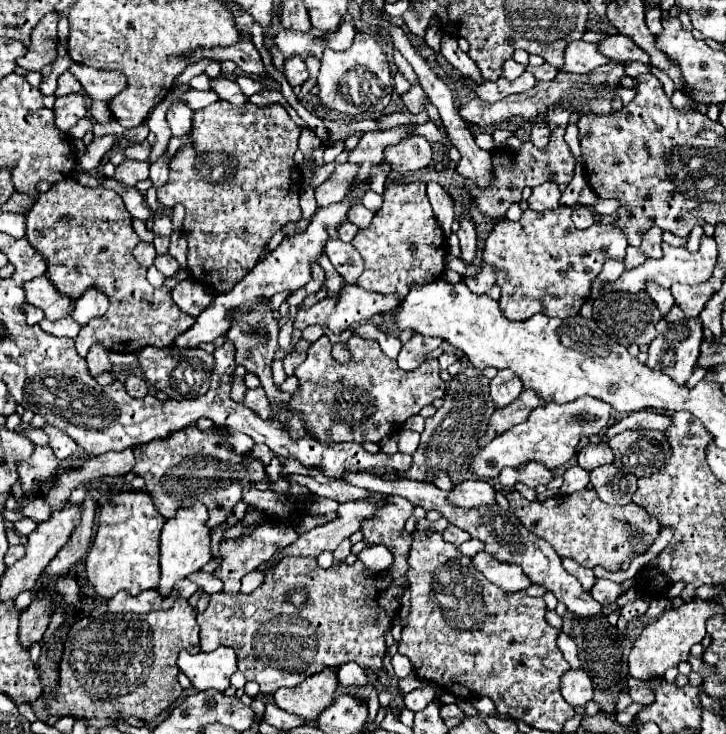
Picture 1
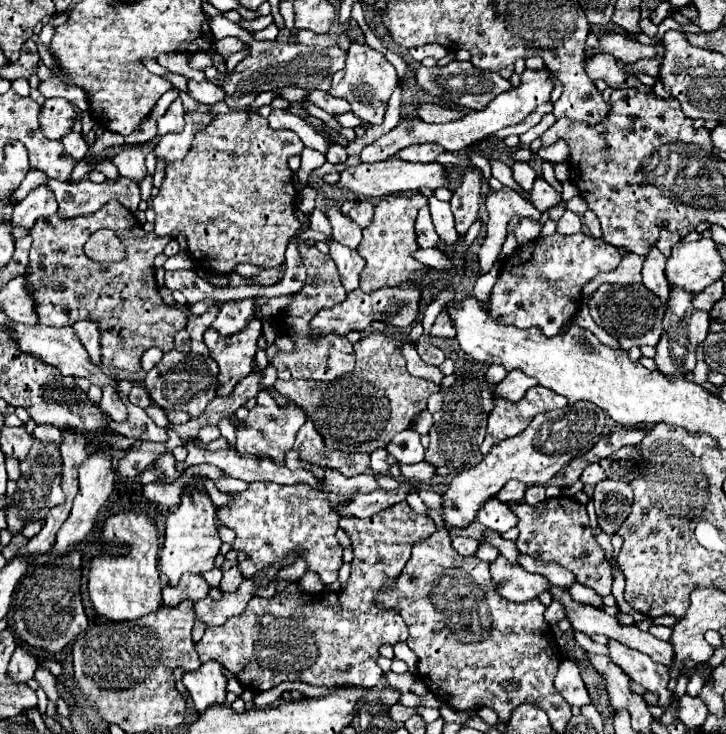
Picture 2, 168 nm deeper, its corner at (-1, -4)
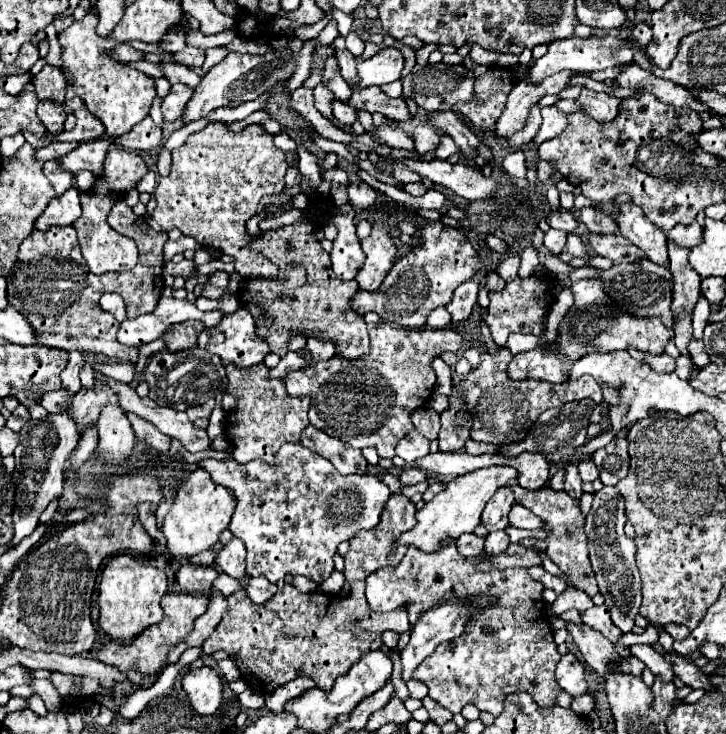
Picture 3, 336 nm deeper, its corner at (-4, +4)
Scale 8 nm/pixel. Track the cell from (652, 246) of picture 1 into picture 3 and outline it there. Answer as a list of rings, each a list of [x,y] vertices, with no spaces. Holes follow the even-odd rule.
[[[694,220],[692,224],[676,224],[668,232],[668,240],[676,240],[676,244],[684,244],[688,248],[702,244],[702,226]]]

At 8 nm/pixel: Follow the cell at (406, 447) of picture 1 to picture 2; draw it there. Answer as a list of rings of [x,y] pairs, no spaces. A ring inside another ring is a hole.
[[[407,428],[405,432],[397,434],[389,444],[387,444],[387,452],[393,454],[397,458],[397,462],[403,464],[415,464],[423,460],[425,448],[421,446],[421,438],[413,428]]]

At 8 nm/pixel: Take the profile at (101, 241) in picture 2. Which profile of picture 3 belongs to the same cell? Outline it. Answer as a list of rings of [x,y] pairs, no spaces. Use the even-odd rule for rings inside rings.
[[[114,148],[108,150],[106,160],[104,160],[104,172],[96,178],[96,184],[84,192],[80,196],[80,204],[82,204],[82,216],[78,220],[72,222],[72,226],[78,232],[78,242],[80,242],[80,250],[82,256],[86,258],[86,264],[90,268],[92,274],[106,274],[106,272],[124,272],[136,266],[138,260],[138,248],[134,244],[134,240],[118,234],[116,230],[112,230],[106,222],[110,208],[128,192],[132,190],[142,176],[148,172],[144,160],[140,154],[136,152],[128,152],[124,148]]]

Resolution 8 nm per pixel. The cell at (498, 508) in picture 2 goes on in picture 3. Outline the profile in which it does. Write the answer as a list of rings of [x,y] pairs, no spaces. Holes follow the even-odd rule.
[[[514,504],[512,506],[512,512],[510,512],[510,524],[516,526],[516,528],[526,528],[526,530],[538,530],[538,528],[544,528],[544,520],[540,520],[536,514],[528,512],[526,508],[522,508],[520,504]]]

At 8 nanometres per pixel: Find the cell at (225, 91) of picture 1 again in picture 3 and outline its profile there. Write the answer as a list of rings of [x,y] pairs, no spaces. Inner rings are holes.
[[[162,62],[162,64],[160,64],[160,68],[162,68],[164,78],[166,78],[170,84],[178,84],[178,82],[182,82],[182,84],[188,84],[188,86],[192,86],[192,88],[194,88],[194,86],[202,80],[194,70],[186,68],[186,66],[180,66],[180,64]]]

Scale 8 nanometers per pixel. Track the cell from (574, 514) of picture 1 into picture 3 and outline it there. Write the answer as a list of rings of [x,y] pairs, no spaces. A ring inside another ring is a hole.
[[[510,484],[510,490],[514,494],[514,502],[522,504],[524,508],[532,510],[534,514],[538,514],[540,518],[546,520],[546,528],[550,530],[550,536],[546,538],[548,546],[546,546],[546,554],[552,558],[552,562],[570,578],[570,584],[582,592],[586,592],[588,596],[596,596],[598,594],[598,584],[590,566],[590,558],[588,558],[588,540],[584,536],[584,514],[580,512],[580,504],[576,500],[572,500],[566,492],[554,492],[552,488],[540,488],[540,492],[528,492],[524,488],[520,488],[518,484]]]

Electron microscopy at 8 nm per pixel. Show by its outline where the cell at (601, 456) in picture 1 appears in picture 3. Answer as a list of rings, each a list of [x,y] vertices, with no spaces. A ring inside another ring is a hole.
[[[592,460],[578,462],[578,472],[580,472],[580,478],[584,482],[594,482],[598,478],[598,468],[592,464]]]

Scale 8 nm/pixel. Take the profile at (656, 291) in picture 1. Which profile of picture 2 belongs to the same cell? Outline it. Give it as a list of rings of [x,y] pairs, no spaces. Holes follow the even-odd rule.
[[[651,248],[651,252],[645,256],[645,266],[643,266],[643,284],[649,288],[663,304],[667,304],[671,288],[669,282],[665,280],[665,256],[659,252],[659,248]]]

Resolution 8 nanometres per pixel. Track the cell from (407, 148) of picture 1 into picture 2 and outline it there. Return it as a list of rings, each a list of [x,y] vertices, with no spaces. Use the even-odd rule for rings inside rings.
[[[421,144],[421,146],[403,148],[397,156],[407,162],[435,162],[441,152],[445,152],[445,150],[437,148],[437,144]]]

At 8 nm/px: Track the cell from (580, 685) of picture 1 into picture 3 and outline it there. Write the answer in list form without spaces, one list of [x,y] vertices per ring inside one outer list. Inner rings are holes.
[[[570,652],[563,655],[556,666],[556,680],[570,696],[586,694],[583,664]]]

